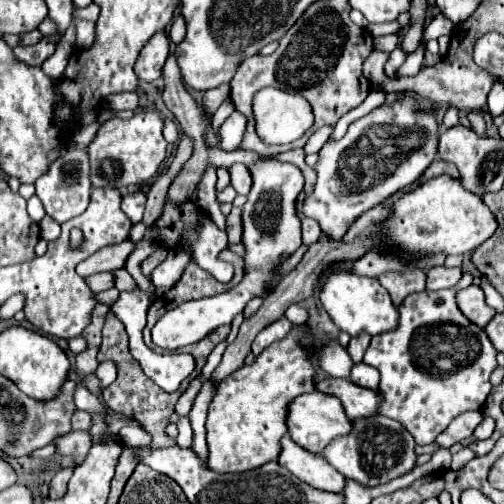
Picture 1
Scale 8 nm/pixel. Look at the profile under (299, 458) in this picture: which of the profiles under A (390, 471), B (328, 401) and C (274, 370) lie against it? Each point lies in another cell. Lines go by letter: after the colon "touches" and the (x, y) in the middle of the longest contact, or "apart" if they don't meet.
A: touches (334, 467)
B: touches (303, 447)
C: touches (280, 445)

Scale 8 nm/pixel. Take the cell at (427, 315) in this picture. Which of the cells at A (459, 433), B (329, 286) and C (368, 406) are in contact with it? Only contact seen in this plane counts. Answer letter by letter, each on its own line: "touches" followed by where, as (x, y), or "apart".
A: touches (455, 418)
B: touches (390, 331)
C: touches (381, 402)

